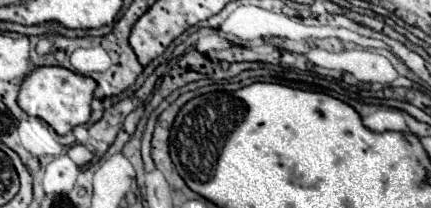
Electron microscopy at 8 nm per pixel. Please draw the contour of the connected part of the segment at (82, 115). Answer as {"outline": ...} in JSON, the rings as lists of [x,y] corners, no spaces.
{"outline":[[[38,67],[22,83],[18,93],[18,105],[32,117],[44,119],[58,135],[70,133],[76,125],[84,125],[90,119],[90,101],[96,89],[92,77],[74,73],[64,67]]]}

